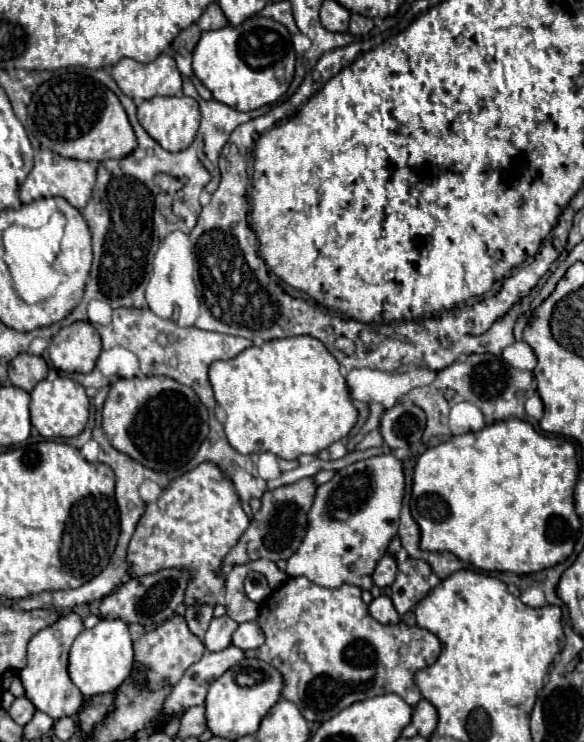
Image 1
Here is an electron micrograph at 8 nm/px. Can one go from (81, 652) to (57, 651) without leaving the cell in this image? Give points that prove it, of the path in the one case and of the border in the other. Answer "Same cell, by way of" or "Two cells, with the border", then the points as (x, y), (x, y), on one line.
Two cells, with the border (85, 629), (74, 639), (68, 657), (68, 675), (72, 683), (76, 685), (85, 698)

